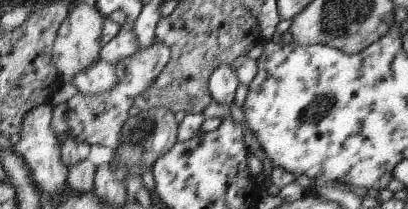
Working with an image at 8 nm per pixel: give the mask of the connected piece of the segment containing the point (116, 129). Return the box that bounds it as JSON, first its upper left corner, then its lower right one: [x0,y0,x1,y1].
[55,39,169,152]

